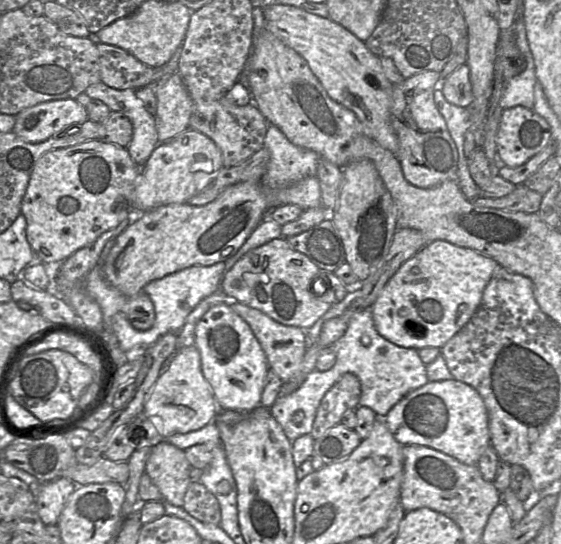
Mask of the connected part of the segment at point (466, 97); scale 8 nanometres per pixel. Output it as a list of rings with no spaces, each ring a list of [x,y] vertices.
[[[466,63],[460,65],[446,78],[441,79],[439,88],[445,99],[456,106],[469,108],[474,100],[469,67]]]

